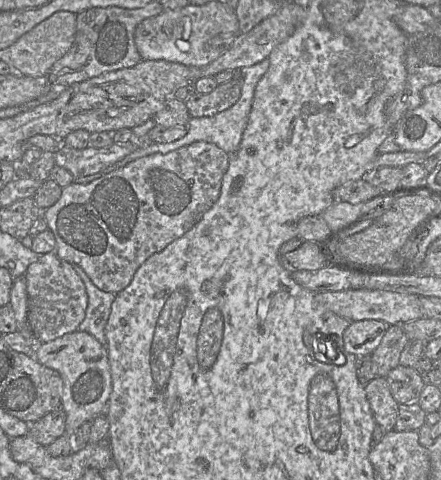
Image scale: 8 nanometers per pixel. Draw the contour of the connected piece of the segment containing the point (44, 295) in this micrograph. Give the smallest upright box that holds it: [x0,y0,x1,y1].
[23,252,88,343]

